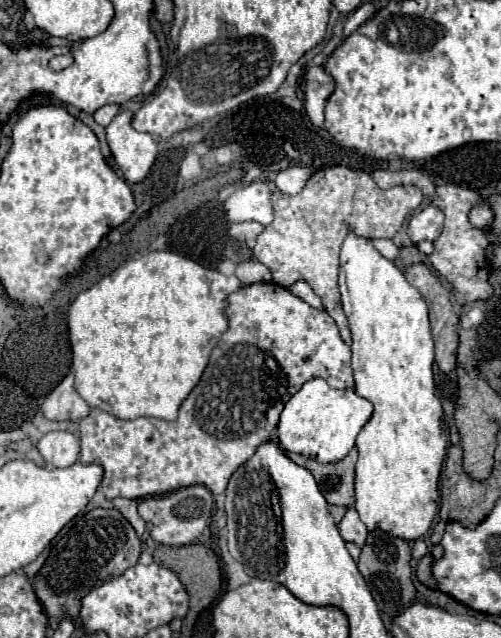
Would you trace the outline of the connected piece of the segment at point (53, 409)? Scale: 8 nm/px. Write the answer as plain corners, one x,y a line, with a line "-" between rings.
74,369
48,393
42,403
42,413
52,421
78,421
90,413
90,405
74,389

